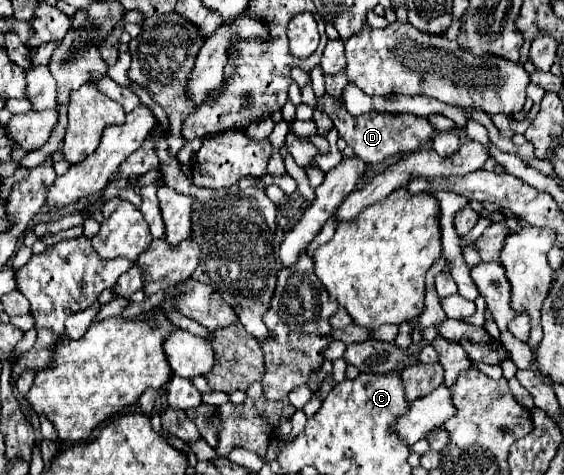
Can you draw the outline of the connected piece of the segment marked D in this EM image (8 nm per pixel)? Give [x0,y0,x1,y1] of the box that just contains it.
[319,94,435,164]

